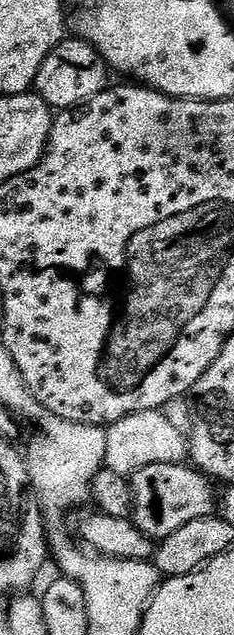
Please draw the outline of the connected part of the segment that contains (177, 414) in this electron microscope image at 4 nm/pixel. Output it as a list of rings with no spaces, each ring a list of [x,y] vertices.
[[[187,397],[172,400],[166,408],[166,413],[147,410],[128,414],[113,426],[107,427],[106,456],[103,465],[109,470],[130,476],[134,471],[146,468],[150,464],[183,463],[190,454],[186,437],[191,435],[192,430],[191,401]]]

